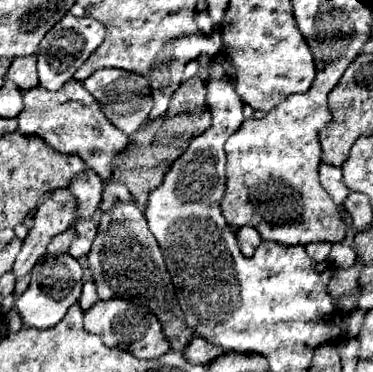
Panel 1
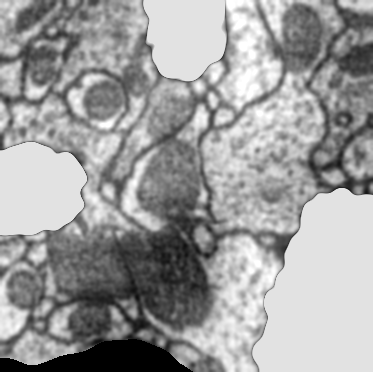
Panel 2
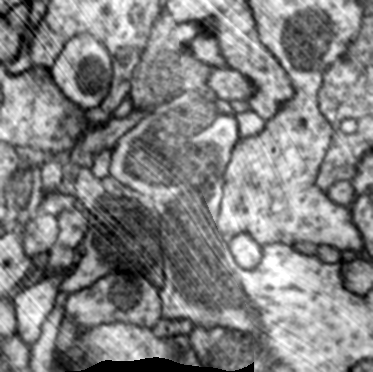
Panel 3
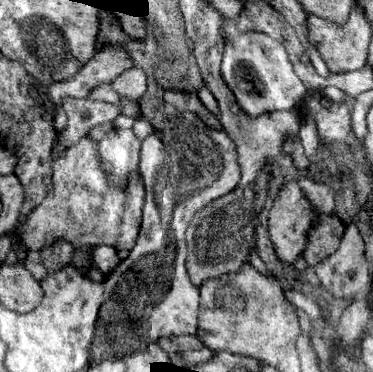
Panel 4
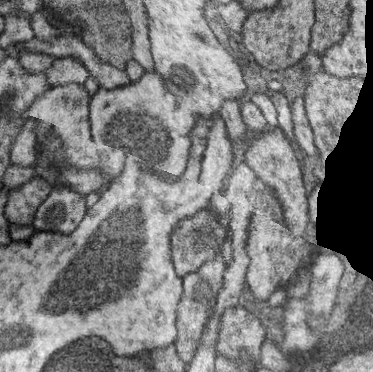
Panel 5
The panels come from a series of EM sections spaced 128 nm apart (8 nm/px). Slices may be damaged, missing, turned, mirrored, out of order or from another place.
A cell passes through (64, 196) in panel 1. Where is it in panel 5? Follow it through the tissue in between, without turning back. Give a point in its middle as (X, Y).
(231, 115)

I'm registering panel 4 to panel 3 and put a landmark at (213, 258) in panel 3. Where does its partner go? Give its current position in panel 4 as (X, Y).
(128, 306)

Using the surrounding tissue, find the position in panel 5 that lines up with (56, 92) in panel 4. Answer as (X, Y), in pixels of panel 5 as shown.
(12, 37)

